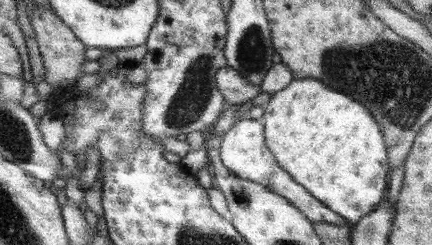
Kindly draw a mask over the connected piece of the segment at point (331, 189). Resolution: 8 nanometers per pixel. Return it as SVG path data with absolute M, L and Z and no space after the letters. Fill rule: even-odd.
M293 79L286 88L272 94L262 122L266 126L266 145L280 165L284 165L283 168L288 169L287 172L292 173L300 185L312 189L312 197L324 202L344 219L354 224L382 203L388 189L388 149L380 125L362 103L346 93L326 87L322 81Z

